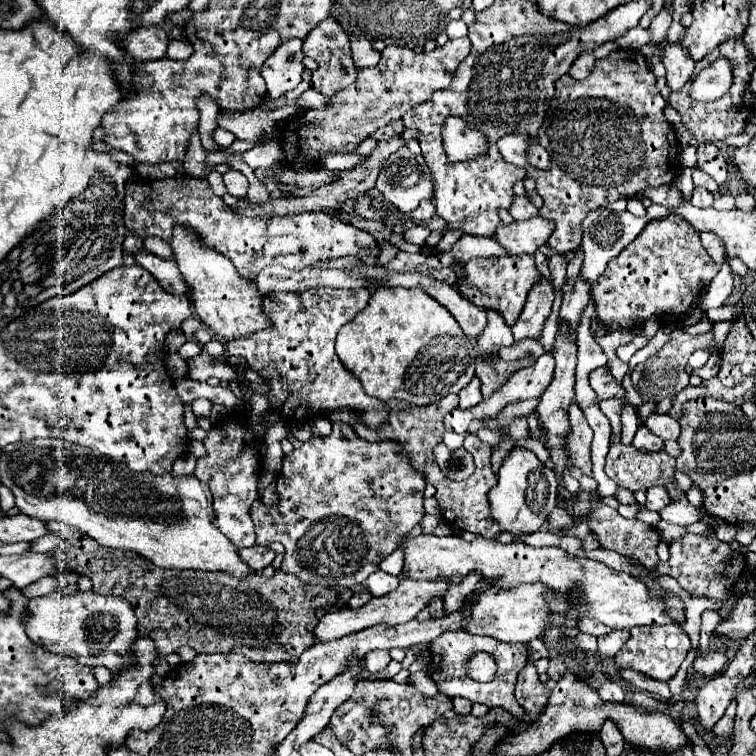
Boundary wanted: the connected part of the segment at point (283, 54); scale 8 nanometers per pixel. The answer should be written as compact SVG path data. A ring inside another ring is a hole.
M290 39L264 61L262 77L266 81L270 99L278 99L298 87L304 73L302 57L302 39Z

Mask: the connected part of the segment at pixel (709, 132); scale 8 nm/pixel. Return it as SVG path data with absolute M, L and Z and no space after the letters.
M726 41L726 45L720 45L714 53L710 53L704 63L696 63L696 69L704 69L710 61L718 59L718 57L726 57L734 69L734 81L732 87L728 91L728 95L724 95L722 99L716 99L712 103L692 103L690 95L686 95L686 91L678 91L678 93L670 93L670 105L680 113L682 123L688 127L688 131L692 133L692 137L702 143L702 141L716 141L716 139L726 139L730 135L736 135L744 129L744 123L748 119L748 115L754 111L754 93L750 91L750 57L746 57L746 49L742 49L742 41Z

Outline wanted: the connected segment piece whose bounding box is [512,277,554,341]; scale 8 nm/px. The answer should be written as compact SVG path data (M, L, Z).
M542 277L528 293L526 305L518 317L518 321L512 325L514 339L520 341L524 337L538 339L542 333L542 325L546 317L550 315L554 303L554 289L546 277Z

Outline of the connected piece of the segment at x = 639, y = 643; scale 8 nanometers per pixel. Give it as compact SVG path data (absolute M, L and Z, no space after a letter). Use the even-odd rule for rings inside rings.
M664 625L664 627L634 627L634 629L654 629L654 633L642 633L642 631L634 631L630 633L630 639L622 645L622 649L616 653L614 661L616 661L616 667L622 669L622 667L630 667L634 671L640 671L648 677L654 677L654 679L660 679L660 681L668 681L672 679L686 653L690 651L690 637L682 631L680 625Z

